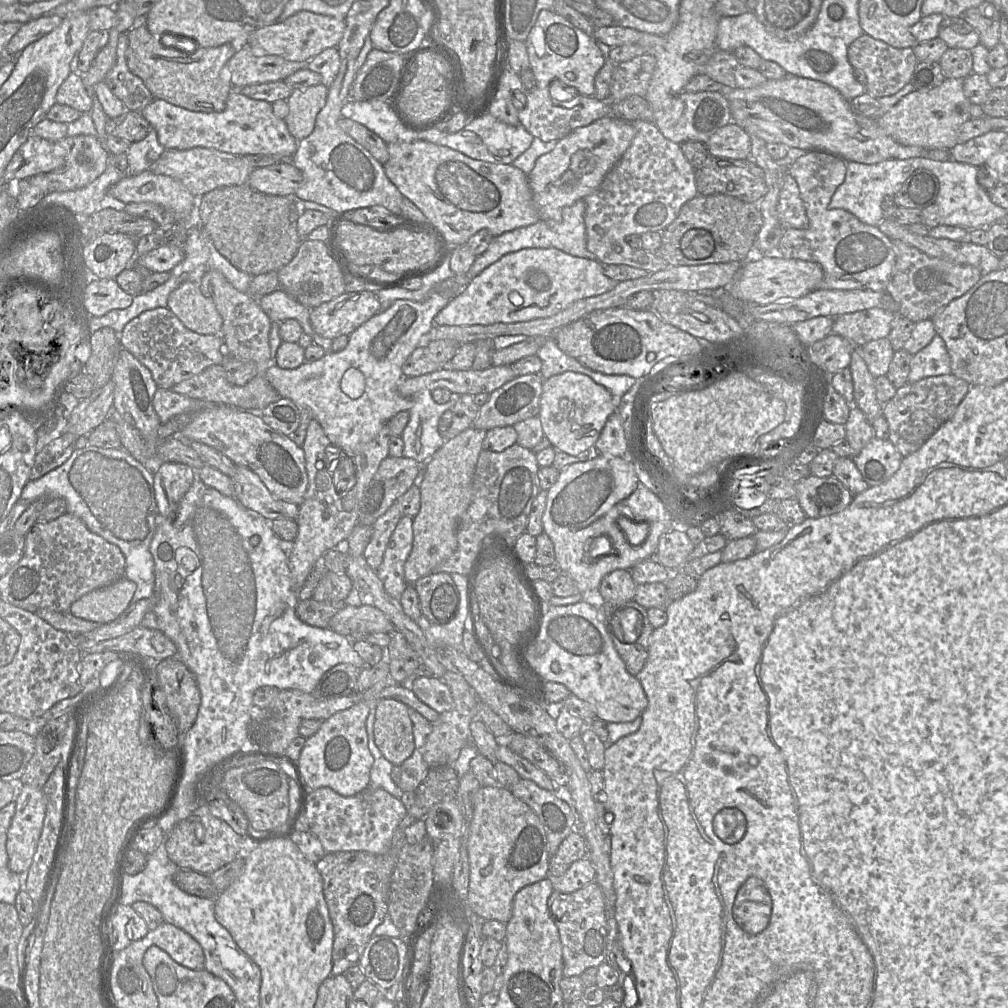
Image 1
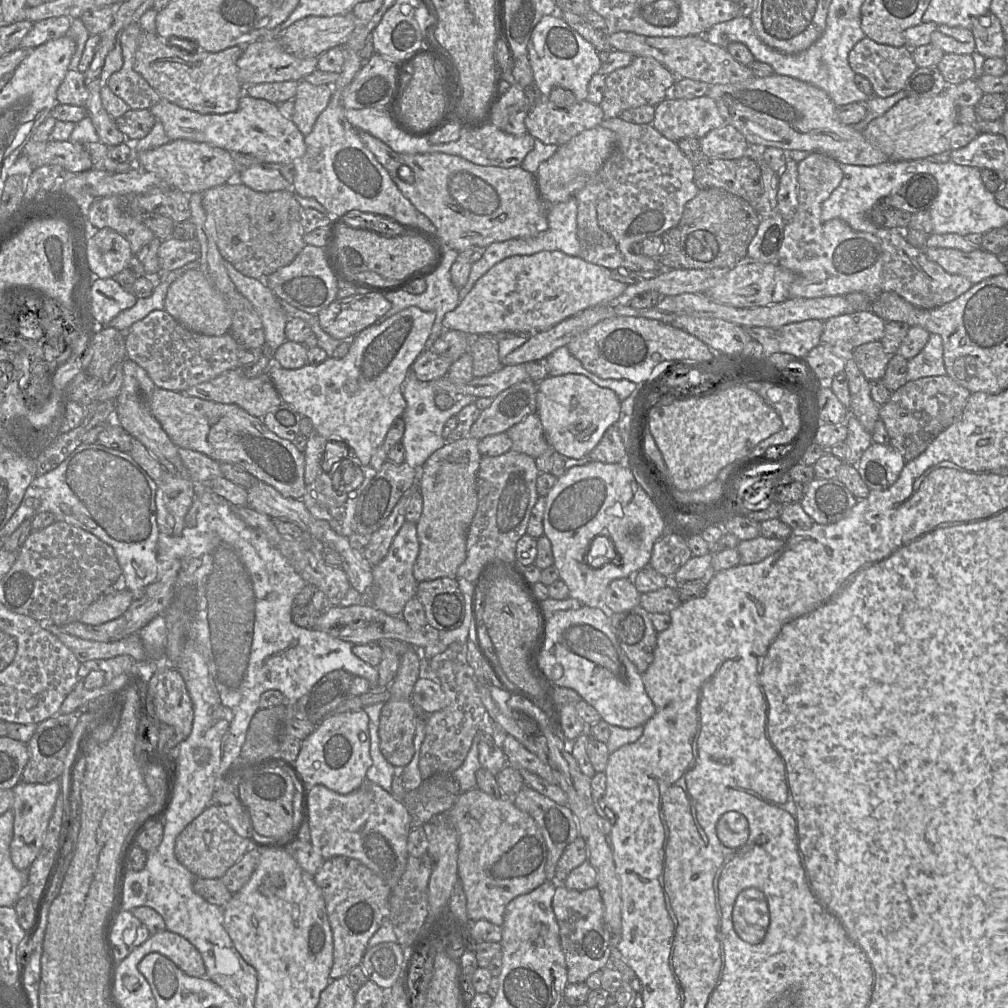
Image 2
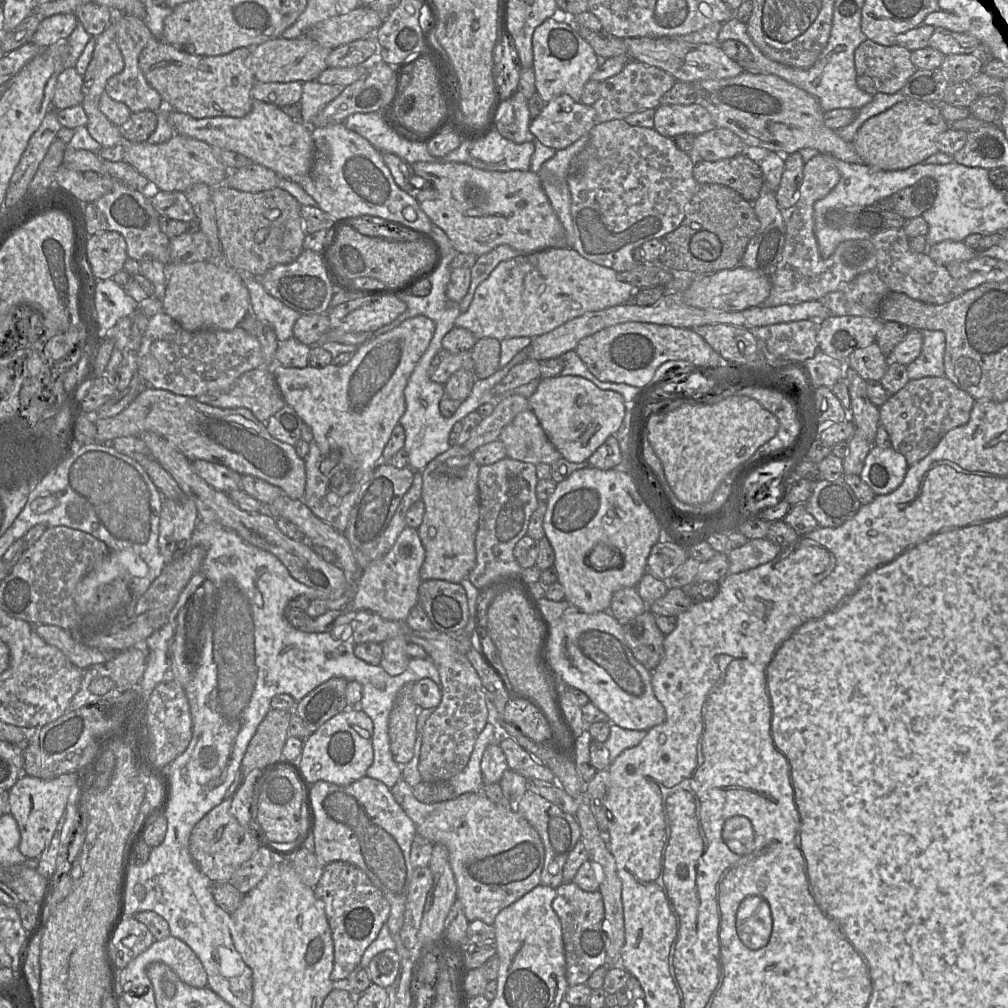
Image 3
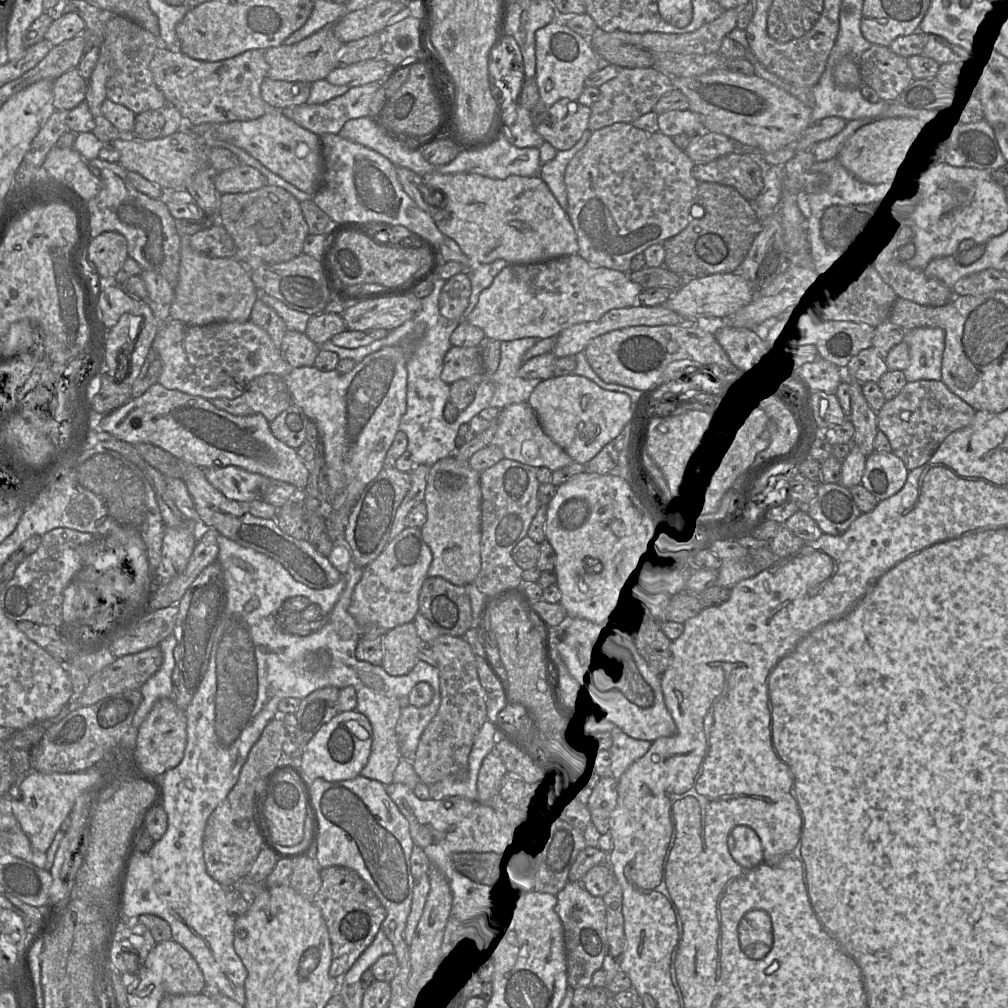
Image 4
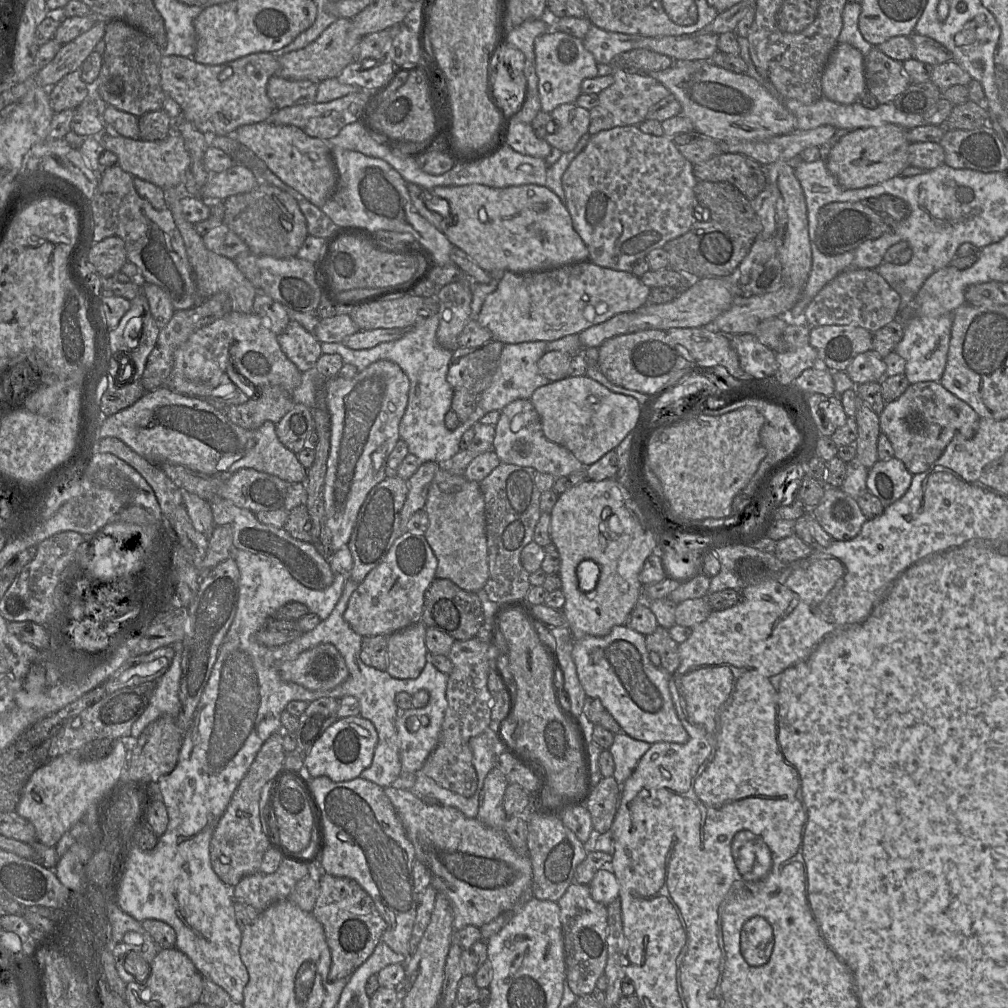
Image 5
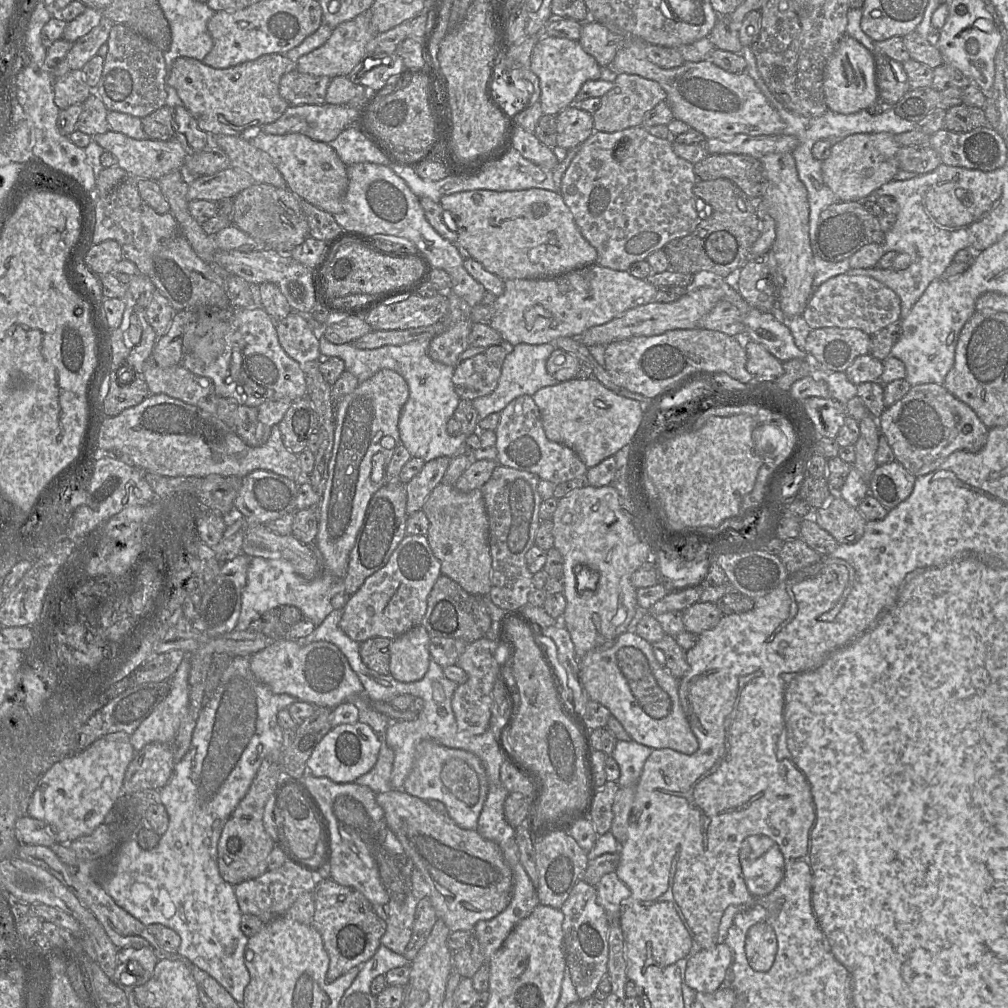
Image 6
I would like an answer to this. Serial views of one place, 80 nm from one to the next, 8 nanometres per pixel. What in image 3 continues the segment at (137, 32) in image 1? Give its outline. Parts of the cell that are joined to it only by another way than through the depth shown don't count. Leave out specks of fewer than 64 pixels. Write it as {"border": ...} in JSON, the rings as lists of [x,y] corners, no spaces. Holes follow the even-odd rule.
{"border":[[[152,38],[139,56],[139,68],[148,84],[161,96],[165,107],[187,114],[196,119],[212,117],[246,116],[252,109],[251,89],[255,78],[251,71],[251,48],[237,48],[219,56],[191,55],[183,49],[167,44],[163,40]]]}

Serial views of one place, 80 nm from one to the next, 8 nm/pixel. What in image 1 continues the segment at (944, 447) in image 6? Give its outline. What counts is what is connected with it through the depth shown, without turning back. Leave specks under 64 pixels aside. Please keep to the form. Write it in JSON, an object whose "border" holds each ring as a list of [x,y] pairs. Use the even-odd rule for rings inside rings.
{"border":[[[950,374],[931,376],[917,382],[907,382],[894,397],[883,405],[882,415],[889,425],[889,440],[903,457],[918,449],[955,413],[971,385]]]}

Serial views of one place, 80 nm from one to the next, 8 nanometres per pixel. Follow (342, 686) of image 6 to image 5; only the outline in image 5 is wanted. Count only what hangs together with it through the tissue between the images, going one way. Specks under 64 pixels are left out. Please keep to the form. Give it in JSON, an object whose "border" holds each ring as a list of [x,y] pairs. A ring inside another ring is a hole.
{"border":[[[319,644],[278,666],[282,680],[311,691],[330,691],[342,684],[349,672],[344,658],[332,644]]]}

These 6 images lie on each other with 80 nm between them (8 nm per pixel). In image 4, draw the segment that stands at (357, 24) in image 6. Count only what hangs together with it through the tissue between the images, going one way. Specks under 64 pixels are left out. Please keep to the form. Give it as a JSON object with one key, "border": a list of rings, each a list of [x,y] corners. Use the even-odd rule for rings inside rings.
{"border":[[[327,24],[302,41],[292,45],[270,47],[264,51],[264,57],[269,65],[267,78],[287,82],[313,83],[325,79],[327,75],[339,67],[337,52],[343,42],[334,34],[334,24]]]}

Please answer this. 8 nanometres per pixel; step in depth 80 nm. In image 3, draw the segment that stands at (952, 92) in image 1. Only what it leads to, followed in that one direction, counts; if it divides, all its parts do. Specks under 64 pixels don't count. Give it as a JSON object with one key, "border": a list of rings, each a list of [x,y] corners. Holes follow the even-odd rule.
{"border":[[[906,99],[864,122],[852,143],[862,164],[883,171],[904,170],[936,154],[937,138],[947,129],[940,103]]]}

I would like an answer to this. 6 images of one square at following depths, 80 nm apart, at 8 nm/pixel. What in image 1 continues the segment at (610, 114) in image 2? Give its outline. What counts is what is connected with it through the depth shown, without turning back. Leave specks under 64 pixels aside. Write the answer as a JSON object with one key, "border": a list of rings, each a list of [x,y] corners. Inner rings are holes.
{"border":[[[651,54],[621,62],[614,70],[609,97],[601,101],[611,105],[631,95],[645,98],[655,68],[656,58]]]}

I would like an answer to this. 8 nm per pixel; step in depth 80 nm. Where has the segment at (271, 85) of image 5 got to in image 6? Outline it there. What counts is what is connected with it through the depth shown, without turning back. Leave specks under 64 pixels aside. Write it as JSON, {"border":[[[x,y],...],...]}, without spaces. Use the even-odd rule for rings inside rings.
{"border":[[[294,69],[282,76],[279,93],[289,106],[324,104],[331,79],[303,74]]]}

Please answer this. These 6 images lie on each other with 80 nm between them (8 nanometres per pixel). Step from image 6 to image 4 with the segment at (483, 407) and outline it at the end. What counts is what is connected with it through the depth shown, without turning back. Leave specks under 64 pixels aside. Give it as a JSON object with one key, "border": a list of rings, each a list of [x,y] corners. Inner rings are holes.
{"border":[[[527,337],[501,342],[499,366],[490,377],[485,377],[494,384],[490,407],[503,409],[510,404],[527,403],[530,394],[542,380],[520,378],[518,370],[523,364],[524,353],[538,340],[540,339]]]}

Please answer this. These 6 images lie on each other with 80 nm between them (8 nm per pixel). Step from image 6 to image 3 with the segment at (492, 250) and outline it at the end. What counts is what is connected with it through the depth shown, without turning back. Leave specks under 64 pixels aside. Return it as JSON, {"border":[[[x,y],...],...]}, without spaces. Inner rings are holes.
{"border":[[[415,162],[410,167],[411,189],[405,192],[417,201],[431,222],[446,233],[456,252],[479,257],[502,244],[521,254],[566,247],[565,230],[542,188],[538,174],[530,170],[488,171],[456,162]]]}

